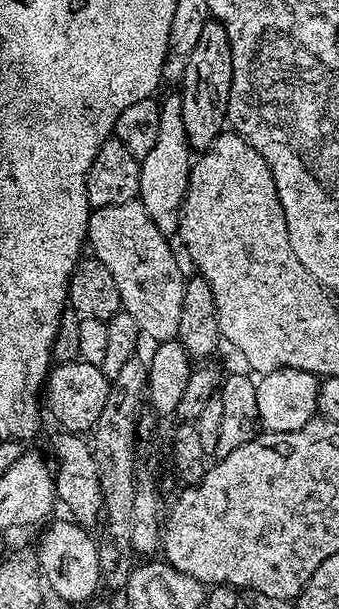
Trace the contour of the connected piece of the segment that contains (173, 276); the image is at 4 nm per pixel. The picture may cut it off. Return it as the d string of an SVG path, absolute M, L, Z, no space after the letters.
M138 199L117 203L117 207L92 209L87 220L86 244L94 257L109 267L109 275L117 282L122 312L133 315L140 334L152 337L155 343L176 340L181 327L185 273L179 270L179 261L167 241Z

